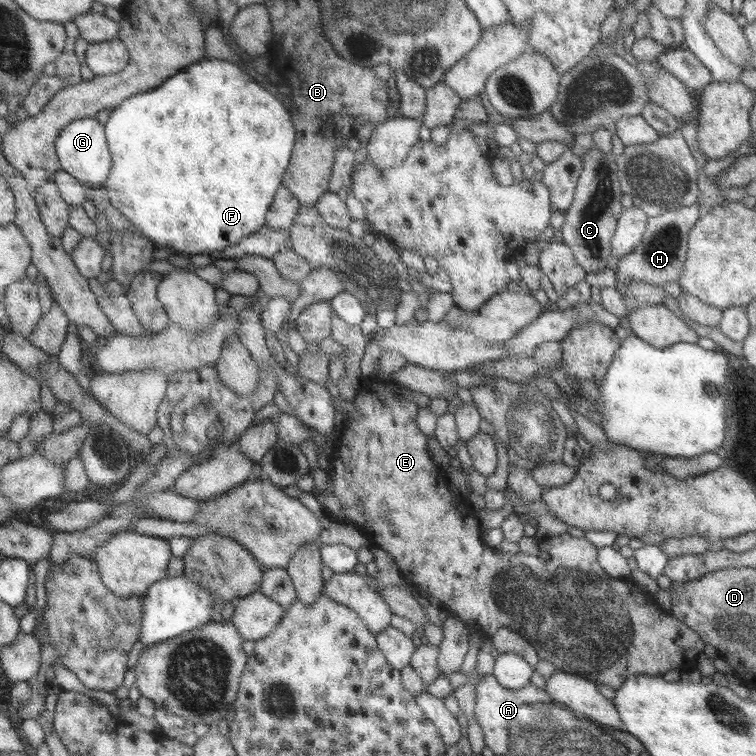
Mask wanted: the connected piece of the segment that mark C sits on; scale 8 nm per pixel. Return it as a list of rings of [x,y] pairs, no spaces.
[[[594,144],[589,152],[580,157],[582,174],[577,180],[572,205],[565,213],[559,240],[572,249],[574,258],[587,273],[595,273],[606,269],[608,258],[612,256],[612,235],[616,231],[618,217],[623,212],[620,202],[623,192],[616,176],[615,156],[604,153]]]

